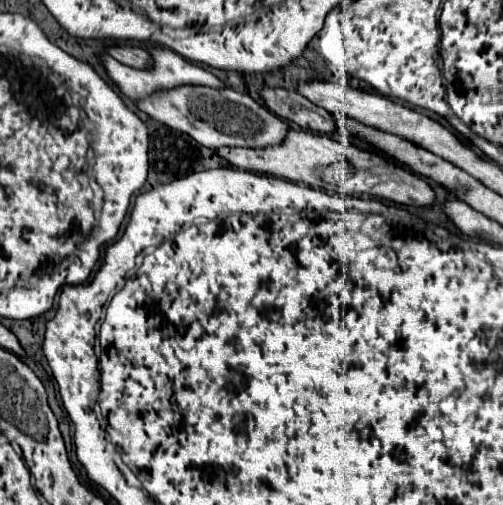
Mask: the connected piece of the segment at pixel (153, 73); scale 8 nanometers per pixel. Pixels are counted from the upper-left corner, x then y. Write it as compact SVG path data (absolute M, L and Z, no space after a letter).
M150 45L148 47L148 53L152 55L152 67L148 69L134 69L134 67L126 67L122 63L118 63L116 59L112 59L110 55L102 55L100 57L100 63L102 67L106 69L106 75L108 79L130 99L142 99L142 97L148 97L150 93L158 91L158 89L170 89L170 87L178 87L178 85L208 85L208 87L224 87L222 81L218 77L214 77L210 71L202 69L200 65L192 63L192 61L186 61L184 57L180 57L178 53L172 53L168 47L162 47L162 45Z

